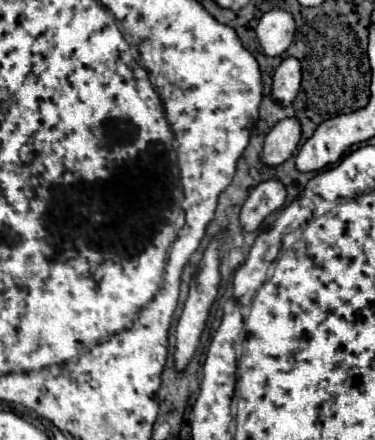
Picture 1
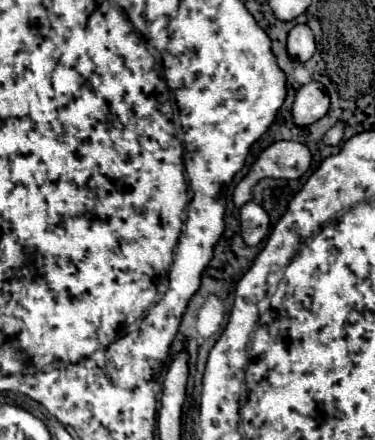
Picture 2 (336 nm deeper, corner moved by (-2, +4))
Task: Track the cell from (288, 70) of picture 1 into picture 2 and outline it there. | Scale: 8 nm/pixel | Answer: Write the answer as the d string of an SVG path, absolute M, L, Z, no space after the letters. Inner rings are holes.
M296 24L288 32L288 56L298 62L308 62L314 54L314 34L306 24Z

